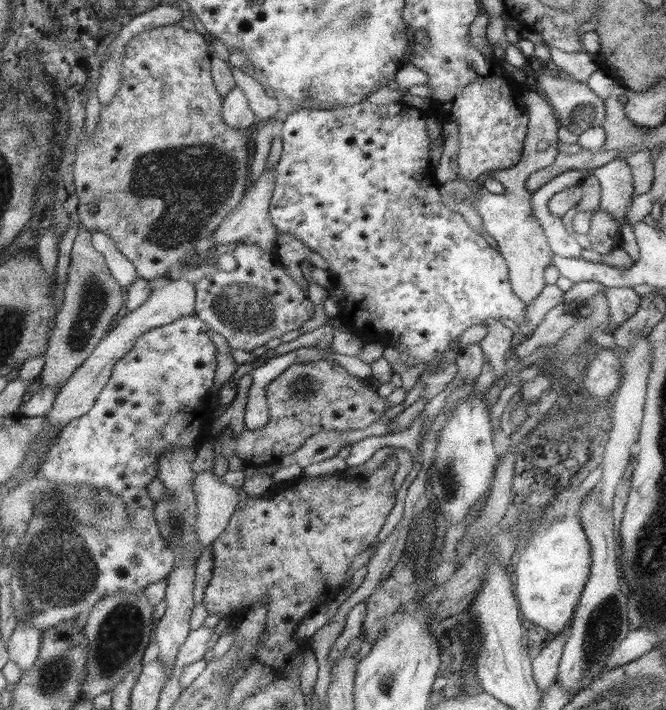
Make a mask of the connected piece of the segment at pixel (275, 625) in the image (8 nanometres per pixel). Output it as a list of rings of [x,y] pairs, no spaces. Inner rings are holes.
[[[389,455],[383,460],[383,466],[361,480],[345,479],[333,475],[311,477],[301,475],[299,478],[281,481],[268,492],[257,497],[247,497],[245,505],[236,508],[228,520],[223,532],[210,544],[212,552],[212,575],[206,585],[202,604],[207,614],[233,614],[257,604],[259,598],[267,600],[267,612],[263,641],[257,645],[257,658],[261,664],[271,667],[273,673],[289,673],[293,679],[299,677],[303,663],[301,652],[309,640],[297,640],[295,627],[303,617],[315,609],[322,609],[339,591],[345,582],[345,572],[359,552],[366,550],[375,540],[381,526],[386,521],[389,511],[395,503],[395,489],[392,476],[397,469],[397,460]]]

